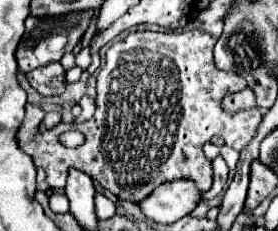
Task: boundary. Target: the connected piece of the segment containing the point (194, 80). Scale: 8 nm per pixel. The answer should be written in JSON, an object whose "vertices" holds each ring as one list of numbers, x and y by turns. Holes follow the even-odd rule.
{"vertices":[[204,30,192,32,130,32,126,38,114,42,106,52,106,64,102,66,96,82,96,114,88,122,60,122,58,126,38,132,38,126,44,118,44,110,36,104,26,104,26,116,16,132,20,150,24,150,38,168,46,170,48,186,54,192,64,192,68,172,80,170,94,178,102,188,110,190,116,198,128,202,140,202,152,194,164,182,174,178,192,178,200,190,210,190,212,186,212,162,204,156,204,142,212,136,222,136,225,144,234,150,242,150,254,136,254,128,262,120,258,108,246,108,236,114,230,114,222,108,222,100,228,94,236,94,246,88,246,80,236,72,222,72,214,66,212,48,216,38],[66,130,80,130,86,136,86,142,80,148,64,148,58,142,58,136]]}

